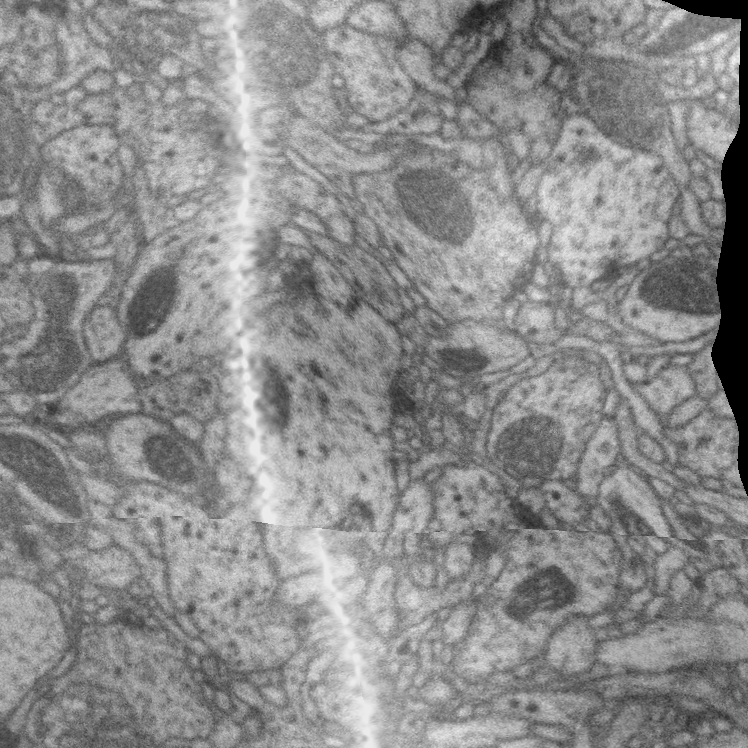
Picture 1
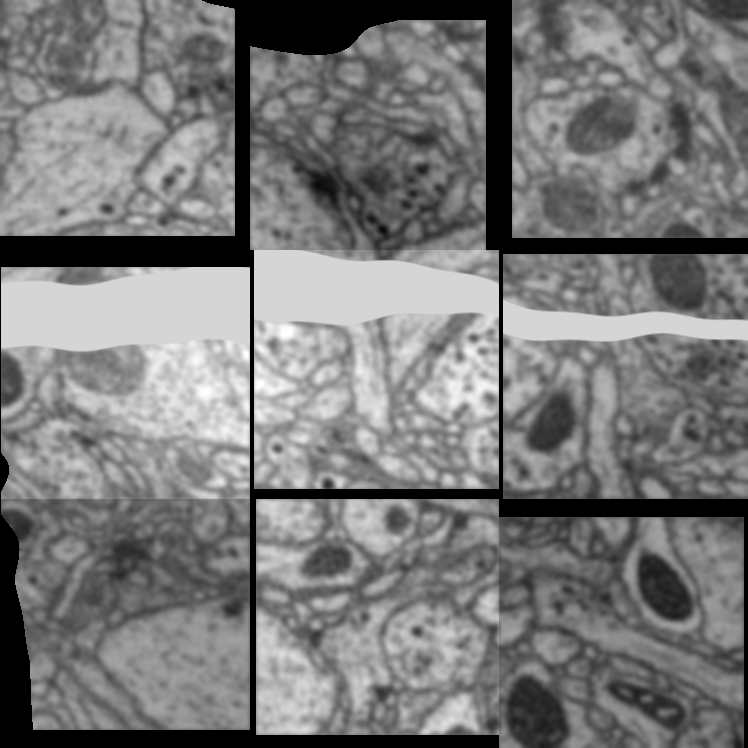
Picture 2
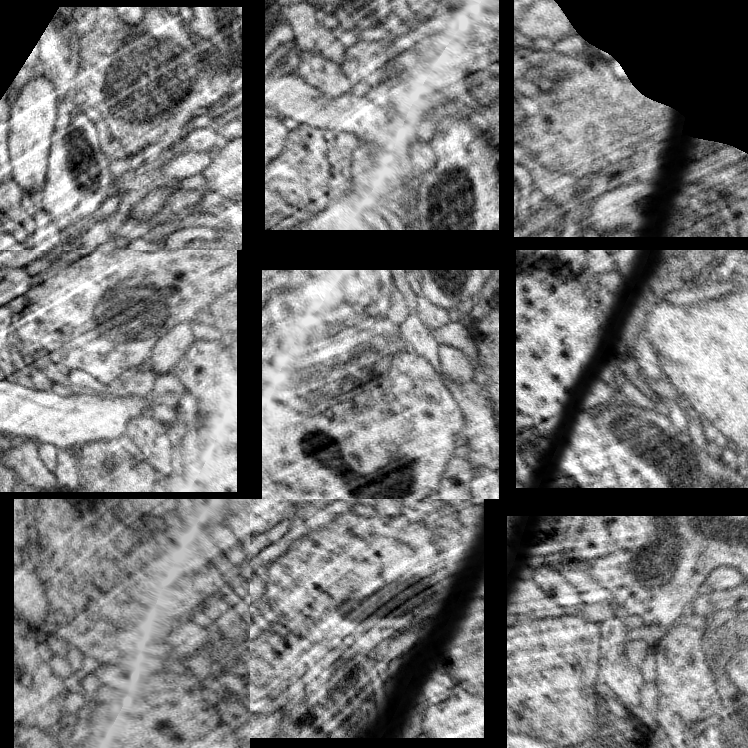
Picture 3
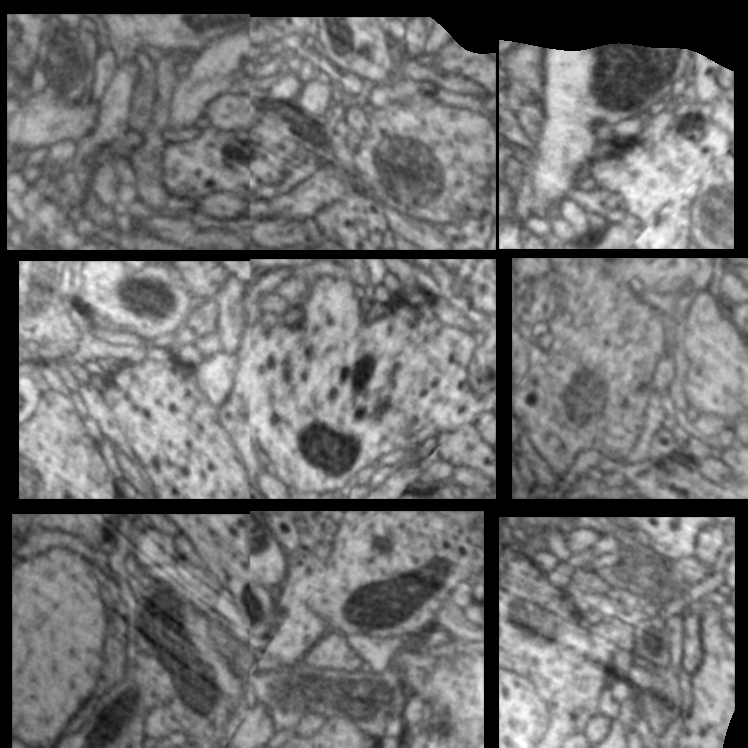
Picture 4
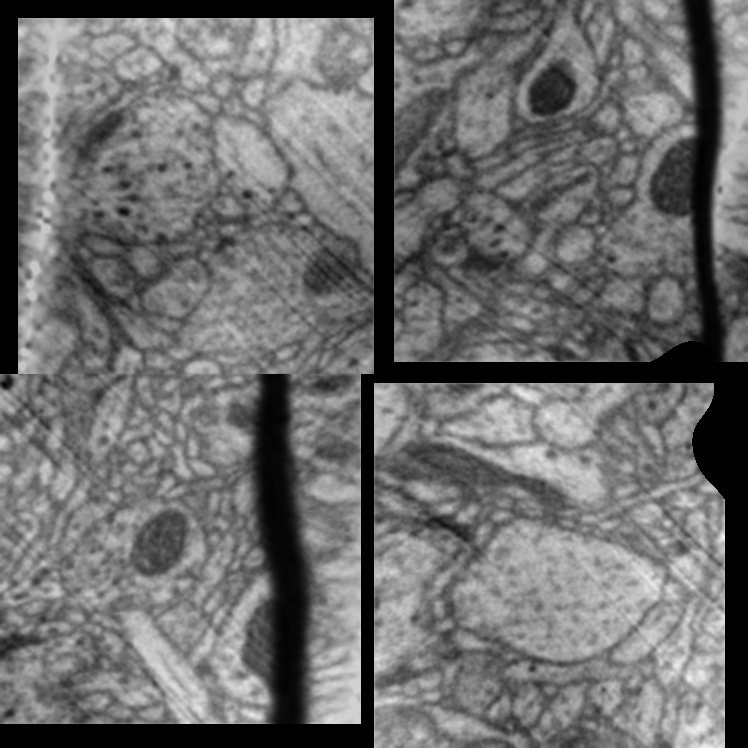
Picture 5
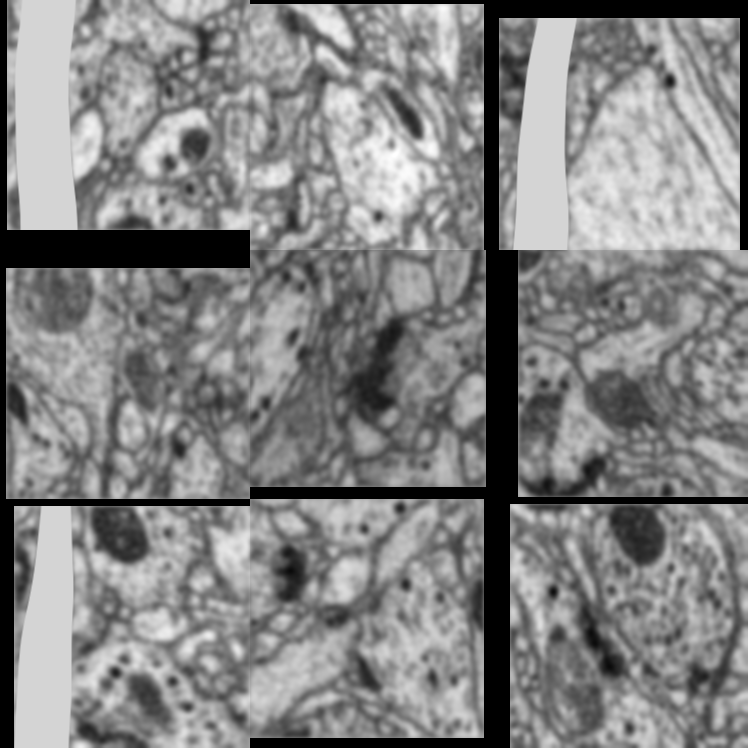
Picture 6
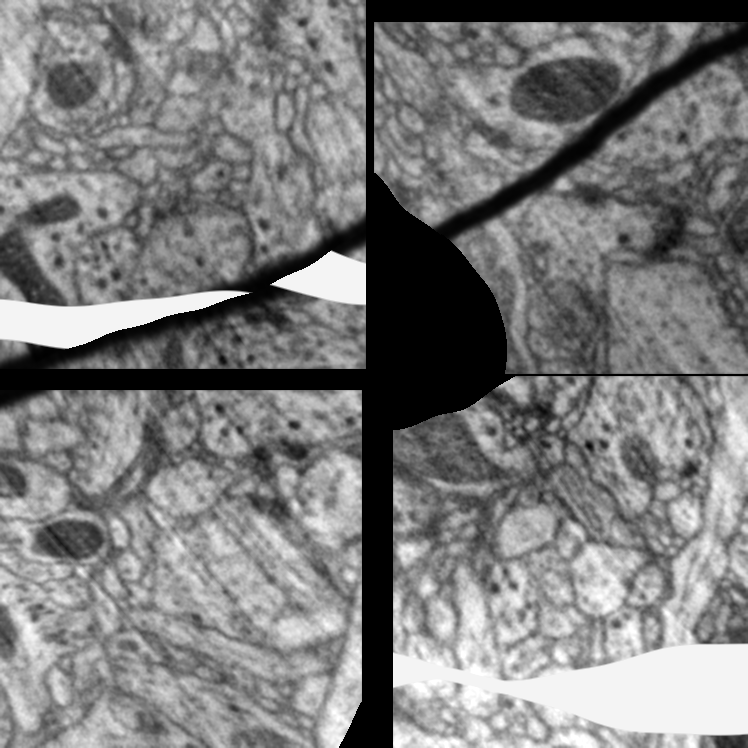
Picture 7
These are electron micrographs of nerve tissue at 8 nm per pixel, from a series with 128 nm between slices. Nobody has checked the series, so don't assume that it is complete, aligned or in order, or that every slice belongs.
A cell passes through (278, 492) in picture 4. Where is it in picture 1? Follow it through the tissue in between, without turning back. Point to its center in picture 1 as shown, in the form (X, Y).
(232, 483)

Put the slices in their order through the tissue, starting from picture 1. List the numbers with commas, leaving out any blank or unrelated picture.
1, 4, 3, 7, 5, 2, 6

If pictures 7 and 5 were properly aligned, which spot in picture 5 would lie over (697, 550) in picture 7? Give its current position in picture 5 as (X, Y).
(185, 710)

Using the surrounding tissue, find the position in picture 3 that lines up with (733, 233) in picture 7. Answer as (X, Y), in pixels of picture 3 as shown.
(629, 419)

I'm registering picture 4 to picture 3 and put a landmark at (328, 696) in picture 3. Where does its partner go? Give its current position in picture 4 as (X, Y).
(552, 599)

